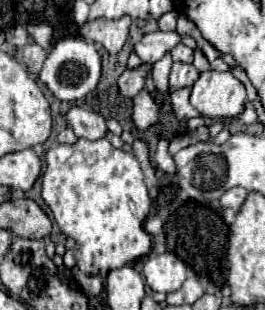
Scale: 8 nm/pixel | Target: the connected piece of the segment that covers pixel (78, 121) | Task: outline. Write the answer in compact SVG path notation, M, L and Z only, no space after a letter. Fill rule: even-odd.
M85 104L70 108L68 114L66 114L66 118L68 118L68 124L74 128L74 132L76 132L78 138L100 140L108 132L106 120Z

